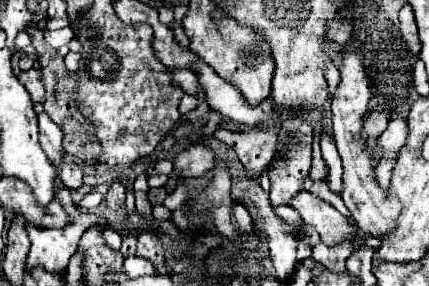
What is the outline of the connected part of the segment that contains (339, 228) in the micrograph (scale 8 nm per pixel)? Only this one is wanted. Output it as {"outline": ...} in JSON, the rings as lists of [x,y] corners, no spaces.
{"outline":[[[300,190],[290,202],[288,206],[292,206],[304,220],[304,224],[310,224],[316,228],[316,232],[320,234],[320,240],[326,246],[336,246],[342,242],[354,242],[356,238],[360,238],[360,230],[350,224],[350,220],[346,216],[342,216],[334,206],[326,204],[324,200],[320,200],[318,196]]]}

